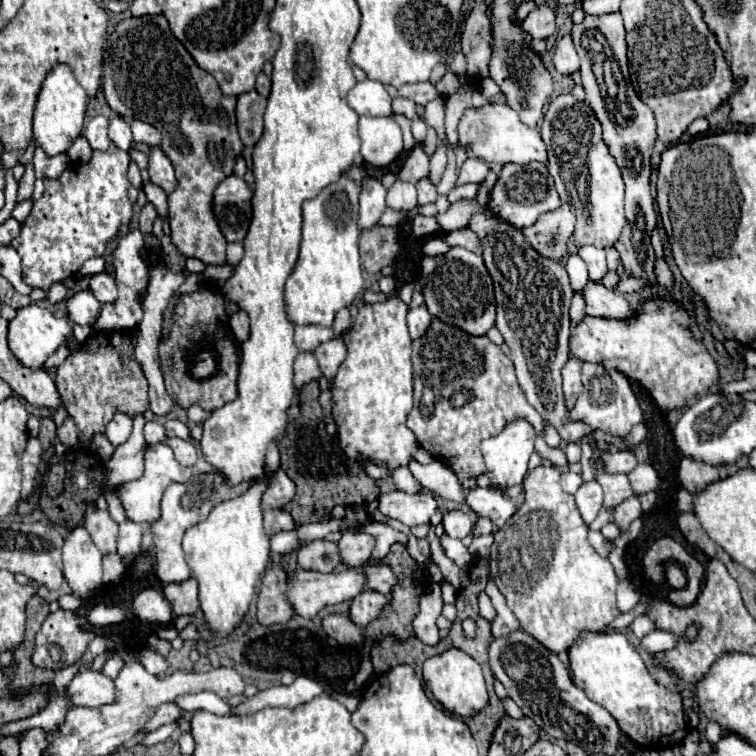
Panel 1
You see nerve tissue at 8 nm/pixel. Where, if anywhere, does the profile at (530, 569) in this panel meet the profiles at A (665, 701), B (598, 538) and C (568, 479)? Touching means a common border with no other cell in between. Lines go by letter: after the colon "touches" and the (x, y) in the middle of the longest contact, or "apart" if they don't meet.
A: touches (586, 630)
B: touches (593, 547)
C: touches (562, 487)

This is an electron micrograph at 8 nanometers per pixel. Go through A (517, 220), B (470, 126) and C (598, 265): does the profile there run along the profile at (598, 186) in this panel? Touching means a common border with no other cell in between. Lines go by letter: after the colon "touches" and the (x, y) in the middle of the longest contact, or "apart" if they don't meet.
A: touches (553, 183)
B: touches (545, 144)
C: touches (592, 245)

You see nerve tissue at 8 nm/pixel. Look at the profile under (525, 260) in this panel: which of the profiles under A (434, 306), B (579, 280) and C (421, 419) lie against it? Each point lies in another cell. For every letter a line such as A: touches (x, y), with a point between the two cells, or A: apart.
A: touches (492, 286)
B: touches (568, 278)
C: touches (523, 391)

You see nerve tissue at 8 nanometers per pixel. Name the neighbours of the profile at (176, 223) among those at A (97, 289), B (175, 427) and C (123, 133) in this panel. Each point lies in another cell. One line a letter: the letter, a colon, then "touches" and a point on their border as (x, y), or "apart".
A: apart
B: apart
C: touches (122, 117)

